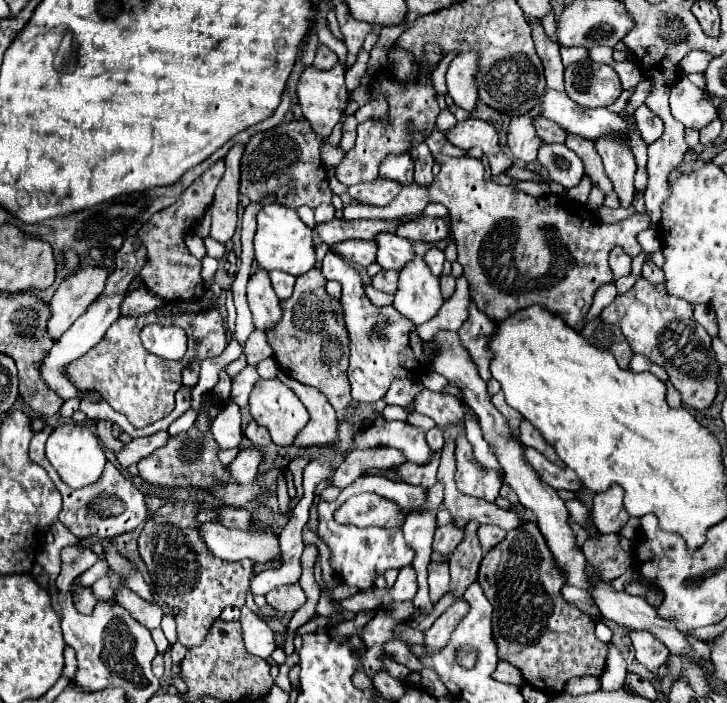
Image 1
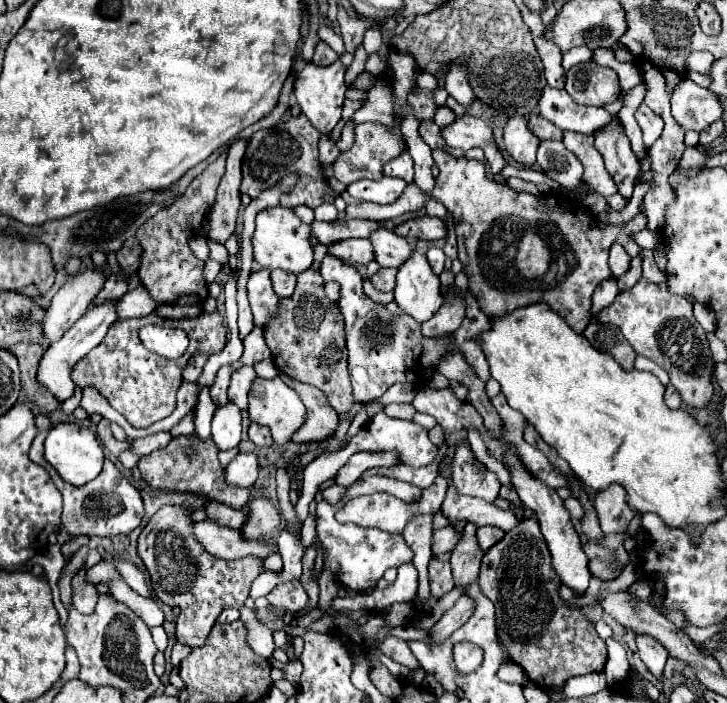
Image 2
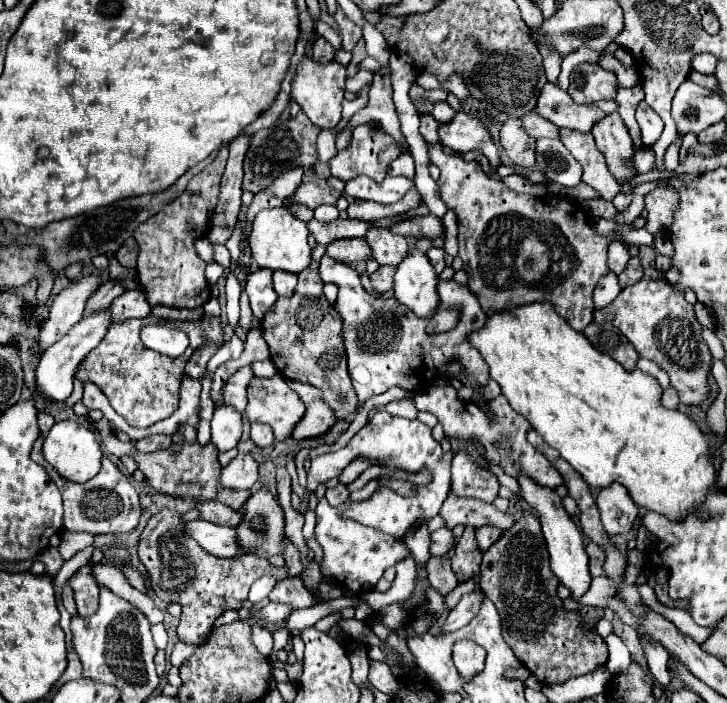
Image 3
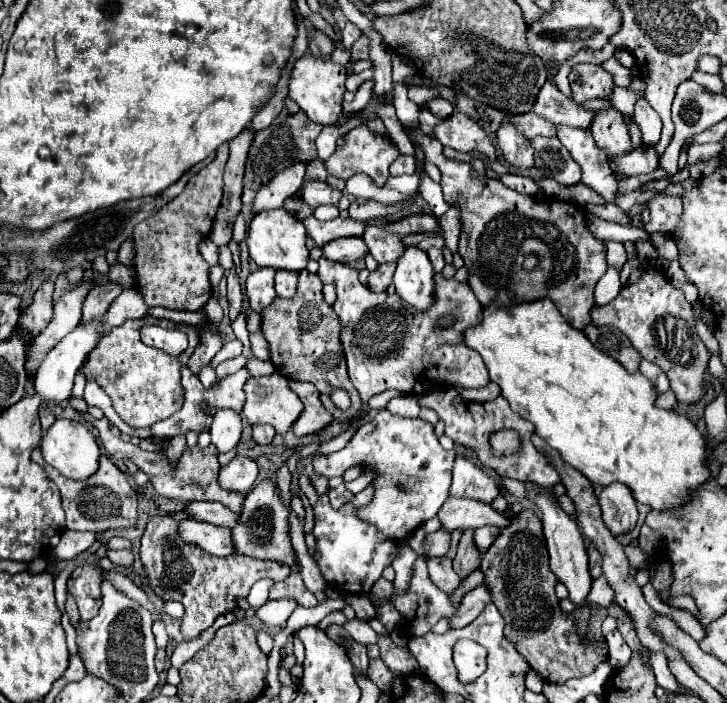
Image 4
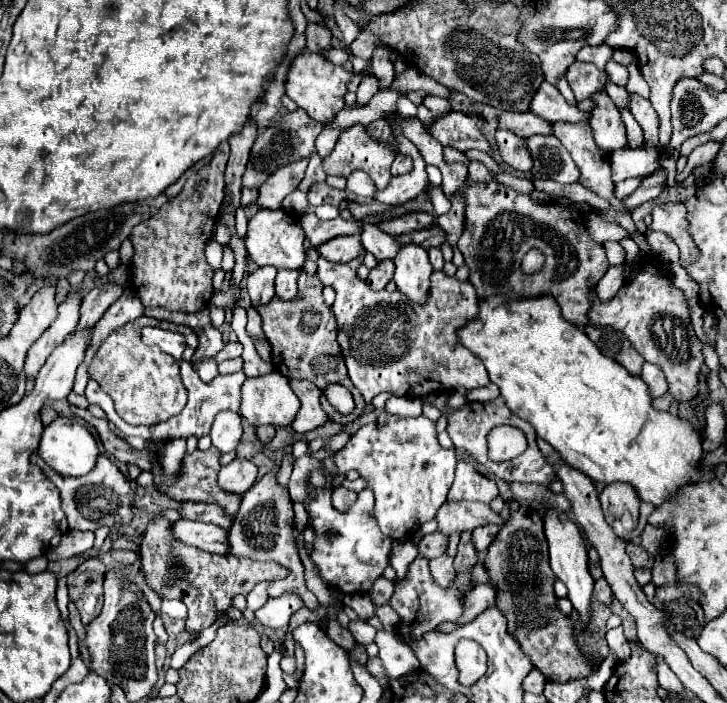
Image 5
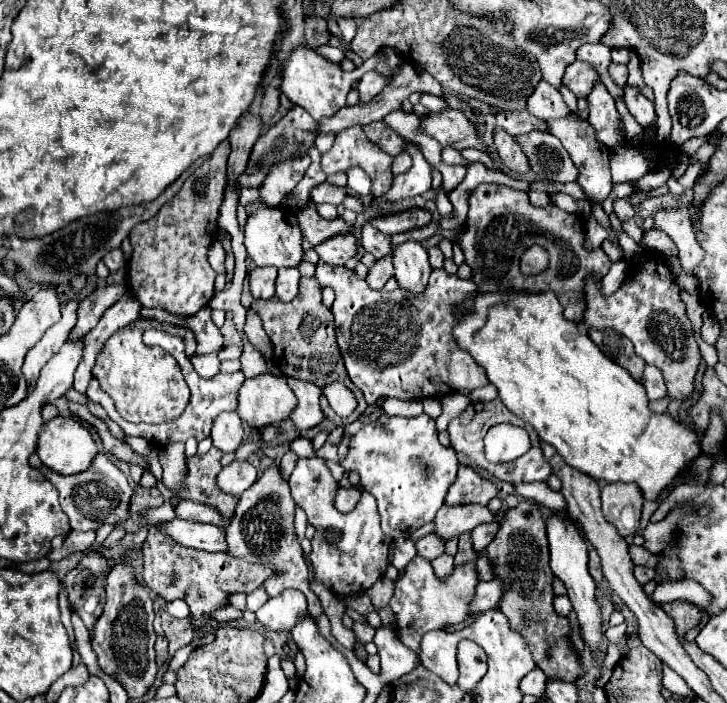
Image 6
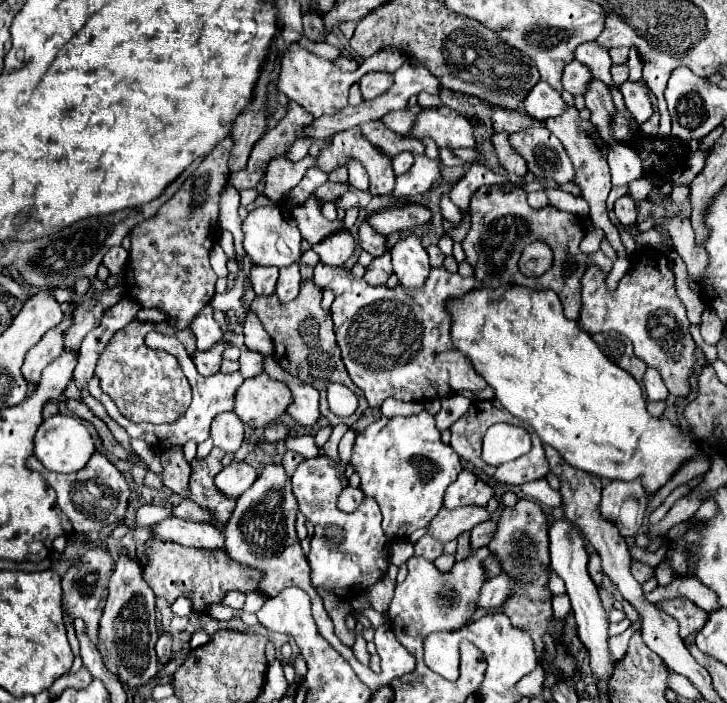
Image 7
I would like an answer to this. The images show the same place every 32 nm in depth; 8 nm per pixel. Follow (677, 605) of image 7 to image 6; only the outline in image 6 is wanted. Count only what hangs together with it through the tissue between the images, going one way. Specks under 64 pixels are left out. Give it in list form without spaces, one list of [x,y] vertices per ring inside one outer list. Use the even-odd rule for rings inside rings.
[[[674,600],[674,602],[666,602],[660,604],[660,608],[672,616],[676,620],[678,626],[678,634],[686,636],[690,630],[696,630],[702,626],[702,616],[704,612],[700,608],[696,608],[692,602],[686,600]]]

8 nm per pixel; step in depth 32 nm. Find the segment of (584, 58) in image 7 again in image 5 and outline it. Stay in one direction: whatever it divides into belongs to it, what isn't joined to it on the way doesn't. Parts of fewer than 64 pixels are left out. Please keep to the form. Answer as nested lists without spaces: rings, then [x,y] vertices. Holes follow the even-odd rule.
[[[586,44],[576,54],[576,60],[580,60],[580,62],[592,62],[598,70],[604,70],[610,58],[612,58],[612,48],[608,48],[606,44],[602,44],[602,46],[588,46]],[[606,82],[606,92],[608,92],[608,96],[614,100],[614,104],[620,108],[620,106],[624,106],[624,108],[628,108],[628,92],[626,92],[626,88],[620,88],[620,86],[616,86],[614,82]]]

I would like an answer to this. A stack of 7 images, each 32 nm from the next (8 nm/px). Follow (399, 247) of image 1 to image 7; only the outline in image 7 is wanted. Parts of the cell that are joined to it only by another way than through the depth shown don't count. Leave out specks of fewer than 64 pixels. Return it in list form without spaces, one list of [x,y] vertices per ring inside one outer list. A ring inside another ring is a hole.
[[[362,222],[358,226],[358,244],[372,256],[380,256],[380,252],[386,250],[386,238],[380,236],[376,230],[372,230],[368,222]]]

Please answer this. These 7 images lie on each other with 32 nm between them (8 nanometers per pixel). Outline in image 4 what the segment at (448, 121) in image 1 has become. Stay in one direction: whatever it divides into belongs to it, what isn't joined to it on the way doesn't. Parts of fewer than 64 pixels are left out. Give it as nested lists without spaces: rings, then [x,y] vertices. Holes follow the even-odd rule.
[[[440,98],[440,100],[428,100],[426,106],[428,106],[428,110],[432,110],[432,114],[438,116],[438,118],[444,118],[444,116],[448,116],[448,114],[454,112],[454,106],[452,106],[448,100],[444,100],[444,98]]]

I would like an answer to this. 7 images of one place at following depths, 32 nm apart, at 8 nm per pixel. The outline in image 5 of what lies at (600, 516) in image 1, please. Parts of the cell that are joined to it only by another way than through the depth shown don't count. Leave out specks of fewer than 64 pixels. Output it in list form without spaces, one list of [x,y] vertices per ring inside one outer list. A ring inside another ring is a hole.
[[[614,482],[604,486],[600,492],[600,502],[608,524],[612,524],[618,536],[628,536],[638,522],[640,498],[632,484]]]

